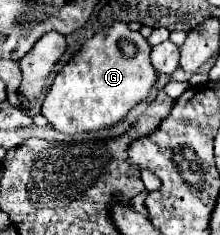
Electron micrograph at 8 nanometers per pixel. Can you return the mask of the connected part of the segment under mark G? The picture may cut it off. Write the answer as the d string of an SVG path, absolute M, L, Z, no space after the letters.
M113 22L103 28L57 72L53 84L45 90L41 108L43 116L59 132L67 134L91 132L121 122L125 114L145 100L149 90L155 86L157 72L149 62L149 52L149 42L141 32L129 30L125 22Z

